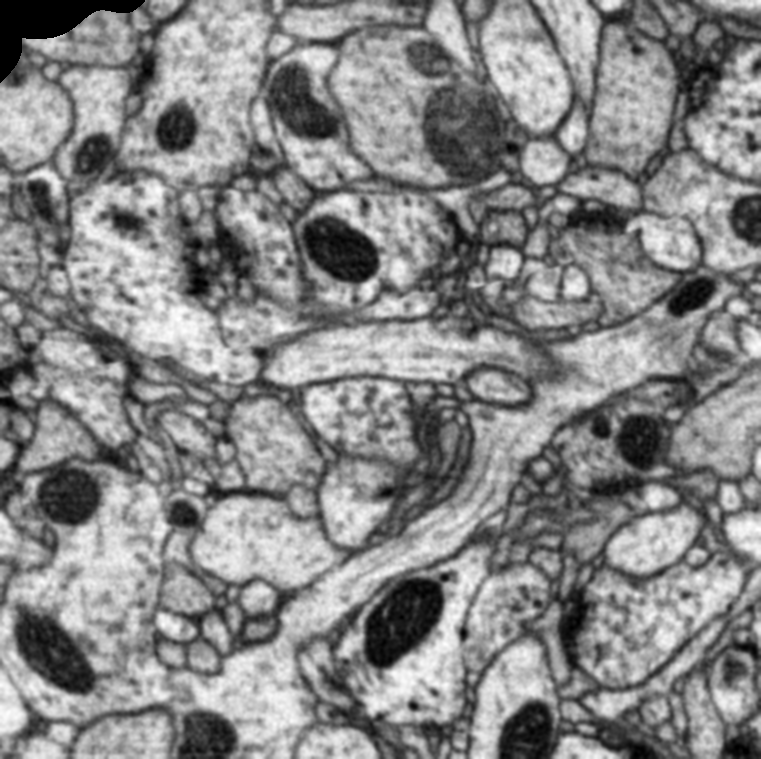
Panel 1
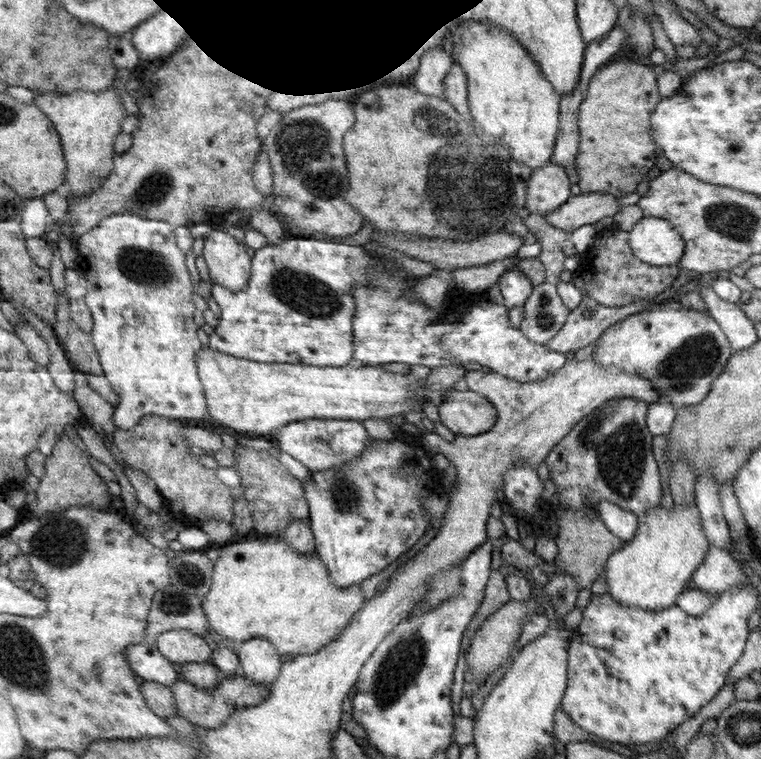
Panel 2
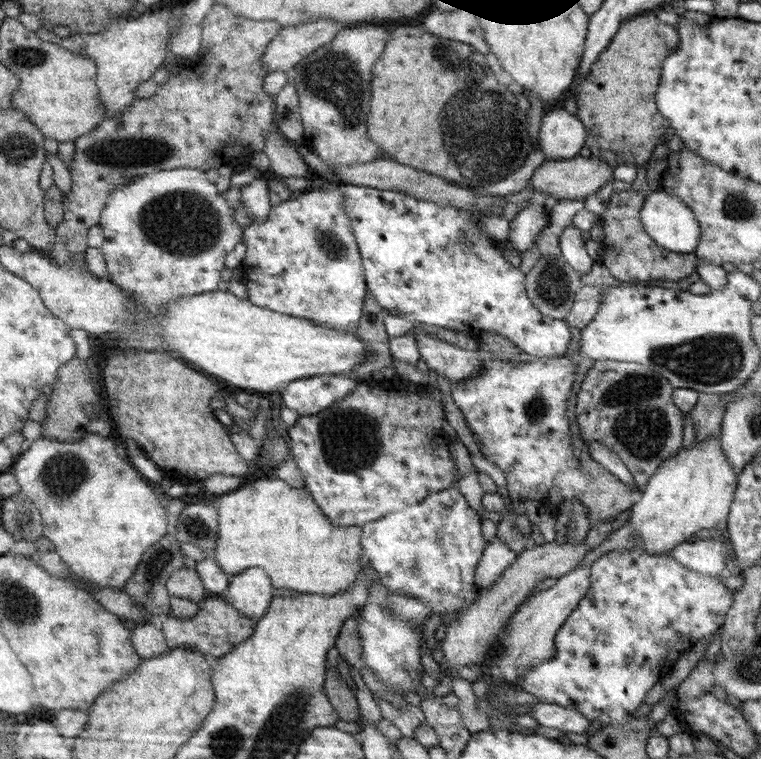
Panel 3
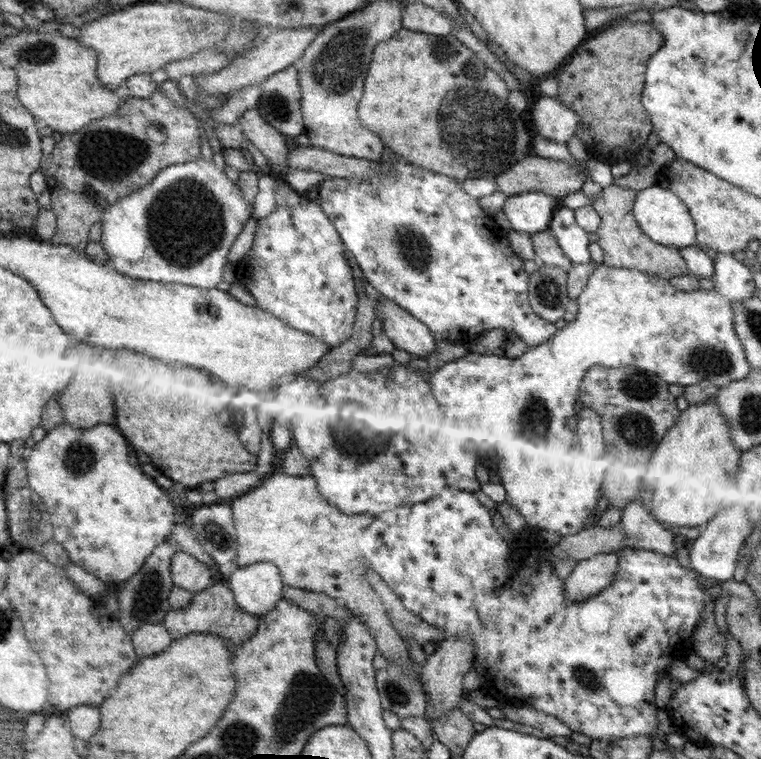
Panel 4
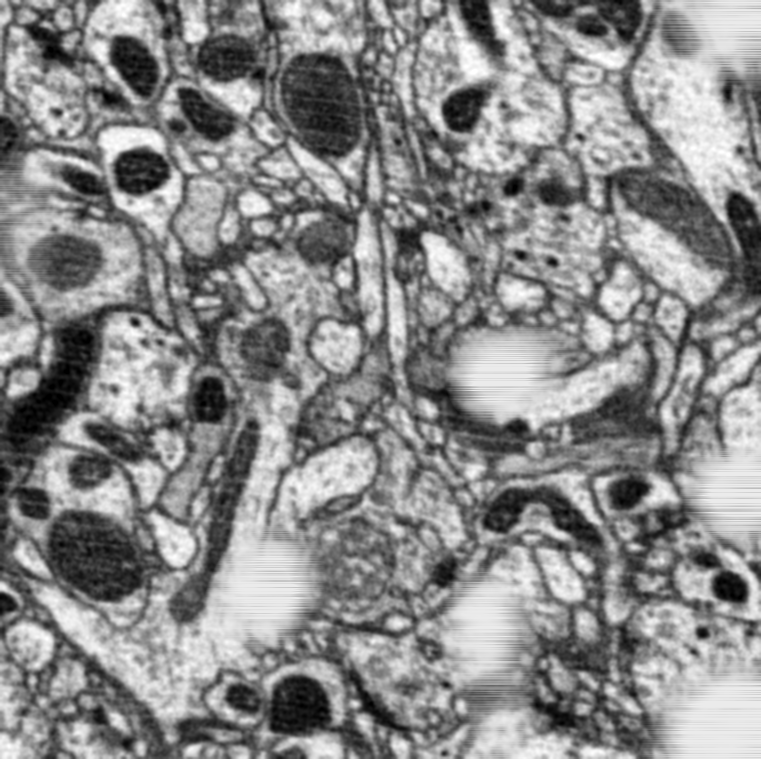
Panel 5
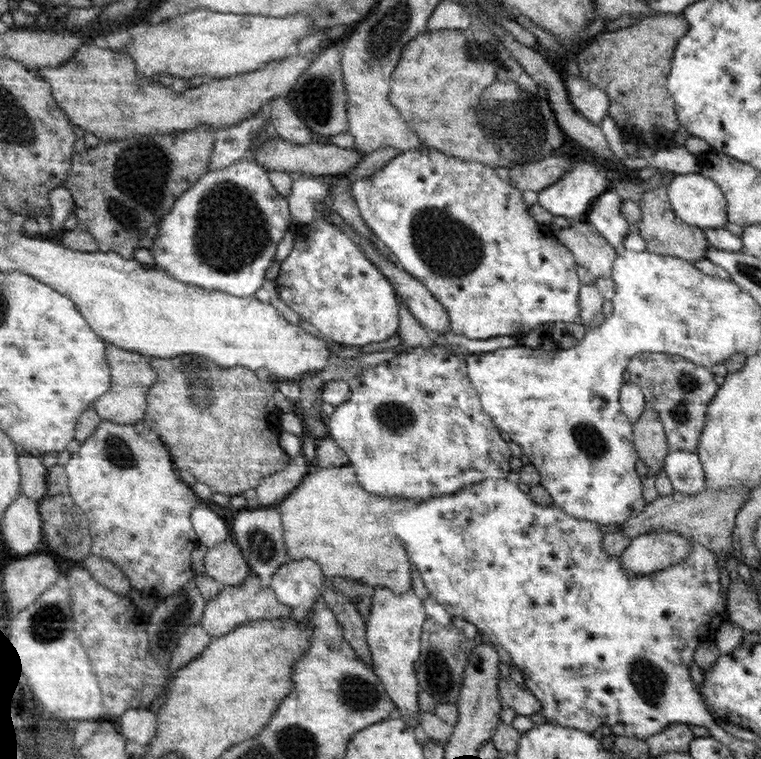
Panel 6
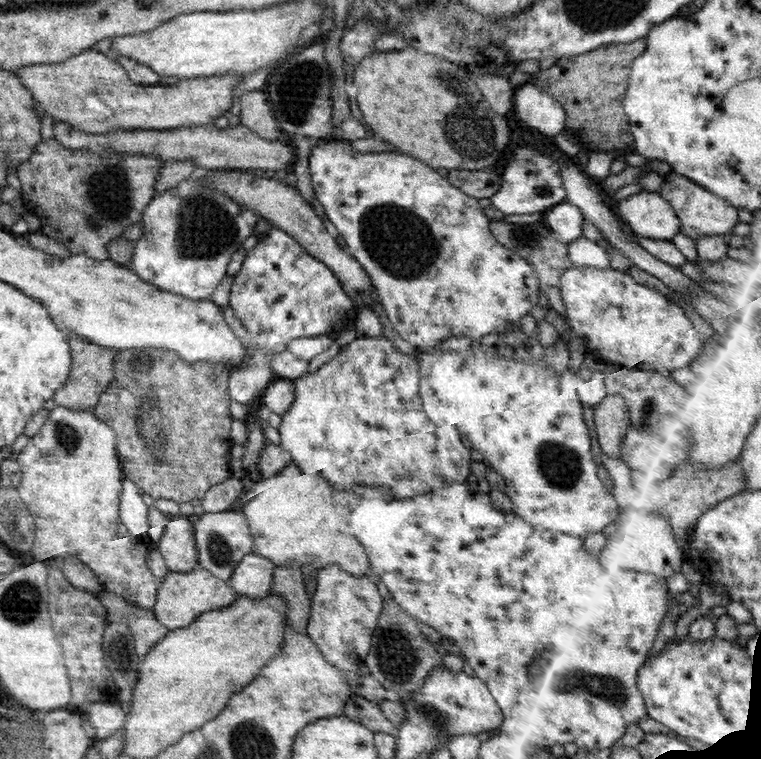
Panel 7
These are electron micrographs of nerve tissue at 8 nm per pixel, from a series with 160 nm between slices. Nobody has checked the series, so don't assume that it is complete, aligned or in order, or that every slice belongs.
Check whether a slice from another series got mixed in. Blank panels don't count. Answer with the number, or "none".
5

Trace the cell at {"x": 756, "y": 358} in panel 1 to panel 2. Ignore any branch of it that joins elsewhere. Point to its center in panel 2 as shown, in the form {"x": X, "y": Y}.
{"x": 739, "y": 328}

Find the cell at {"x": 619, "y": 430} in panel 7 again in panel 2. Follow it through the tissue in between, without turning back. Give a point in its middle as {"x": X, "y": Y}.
{"x": 582, "y": 543}

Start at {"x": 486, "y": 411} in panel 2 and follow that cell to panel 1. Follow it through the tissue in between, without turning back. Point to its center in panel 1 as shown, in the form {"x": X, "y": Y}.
{"x": 502, "y": 388}

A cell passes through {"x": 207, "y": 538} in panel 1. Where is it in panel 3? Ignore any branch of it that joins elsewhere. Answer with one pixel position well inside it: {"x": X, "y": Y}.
{"x": 270, "y": 525}

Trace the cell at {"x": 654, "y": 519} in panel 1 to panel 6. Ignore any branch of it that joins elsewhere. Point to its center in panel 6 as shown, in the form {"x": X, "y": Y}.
{"x": 748, "y": 426}

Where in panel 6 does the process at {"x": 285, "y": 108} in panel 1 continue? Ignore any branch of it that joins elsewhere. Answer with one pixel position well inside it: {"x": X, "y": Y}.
{"x": 370, "y": 54}

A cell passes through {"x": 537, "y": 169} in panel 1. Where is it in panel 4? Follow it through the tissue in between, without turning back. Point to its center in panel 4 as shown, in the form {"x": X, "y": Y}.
{"x": 554, "y": 121}

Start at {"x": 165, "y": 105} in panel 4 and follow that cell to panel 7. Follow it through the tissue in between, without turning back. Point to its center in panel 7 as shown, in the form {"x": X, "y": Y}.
{"x": 87, "y": 198}

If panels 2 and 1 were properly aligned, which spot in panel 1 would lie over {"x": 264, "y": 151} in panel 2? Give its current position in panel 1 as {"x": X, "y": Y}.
{"x": 264, "y": 89}

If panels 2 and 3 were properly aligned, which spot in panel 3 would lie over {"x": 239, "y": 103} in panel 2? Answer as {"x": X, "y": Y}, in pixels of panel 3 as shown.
{"x": 258, "y": 50}

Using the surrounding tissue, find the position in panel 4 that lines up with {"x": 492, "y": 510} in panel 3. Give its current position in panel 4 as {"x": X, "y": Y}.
{"x": 498, "y": 511}

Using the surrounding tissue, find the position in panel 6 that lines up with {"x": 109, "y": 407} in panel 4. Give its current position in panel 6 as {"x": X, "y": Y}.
{"x": 141, "y": 416}

